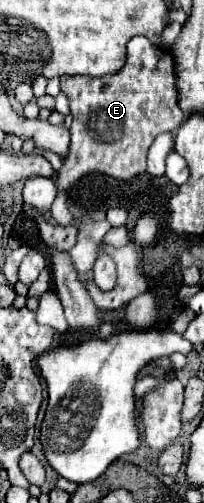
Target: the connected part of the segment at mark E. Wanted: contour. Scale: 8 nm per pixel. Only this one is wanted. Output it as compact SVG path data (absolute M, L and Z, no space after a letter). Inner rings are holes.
M136 36L128 42L128 58L126 66L108 76L62 76L60 90L70 100L70 114L72 114L72 144L70 154L64 160L62 170L56 178L56 190L68 190L76 180L86 174L102 172L116 180L130 180L146 172L146 154L154 138L162 132L174 132L184 122L184 112L178 106L178 92L176 92L176 78L174 78L174 60L170 52L152 46L152 42L144 36Z

